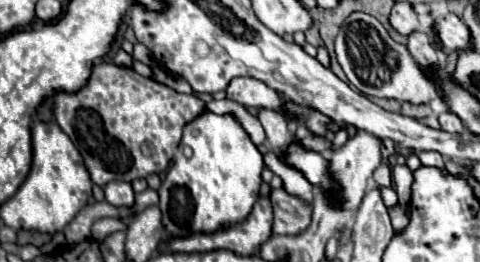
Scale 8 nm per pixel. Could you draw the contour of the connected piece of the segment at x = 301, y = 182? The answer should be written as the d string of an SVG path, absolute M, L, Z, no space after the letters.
M269 152L263 156L264 165L265 160L268 161L270 169L284 181L284 189L292 195L296 195L298 199L302 199L304 203L310 203L312 201L312 191L314 191L314 185L294 167L288 167L286 163L280 163L278 156L272 152Z

